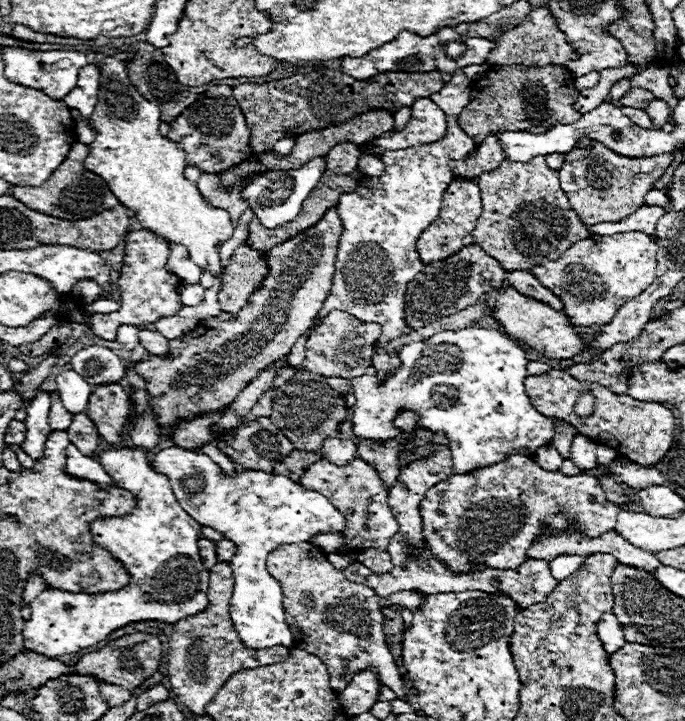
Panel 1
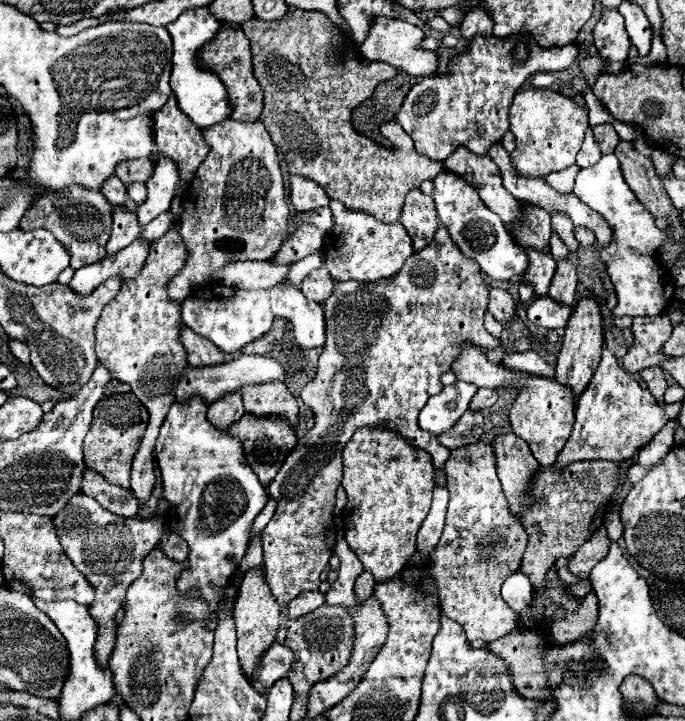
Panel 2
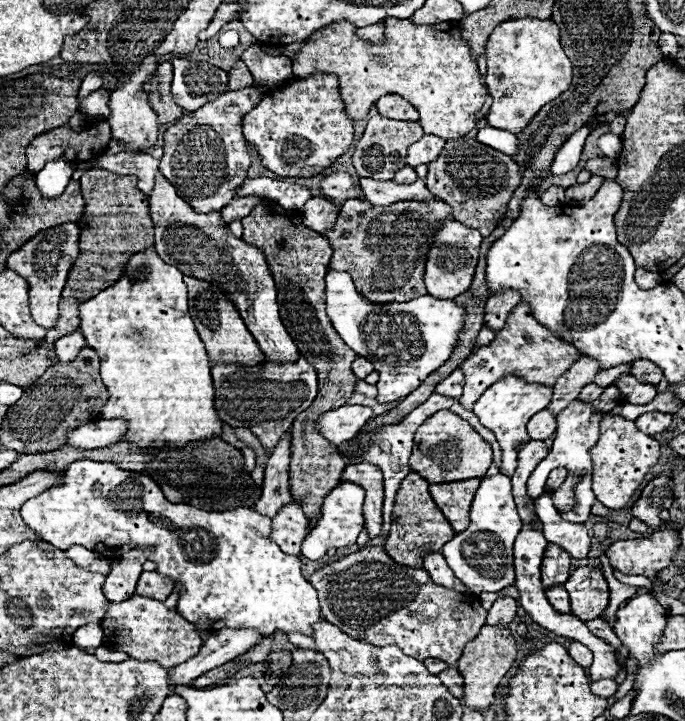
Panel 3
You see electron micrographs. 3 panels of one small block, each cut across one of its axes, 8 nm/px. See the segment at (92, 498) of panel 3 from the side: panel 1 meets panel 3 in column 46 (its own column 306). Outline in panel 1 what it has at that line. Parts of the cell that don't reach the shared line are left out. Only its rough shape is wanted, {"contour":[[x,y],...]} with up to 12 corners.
{"contour":[[160,450],[196,522],[236,544],[230,616],[256,650],[290,648],[278,544],[344,532],[324,494],[206,454]]}

